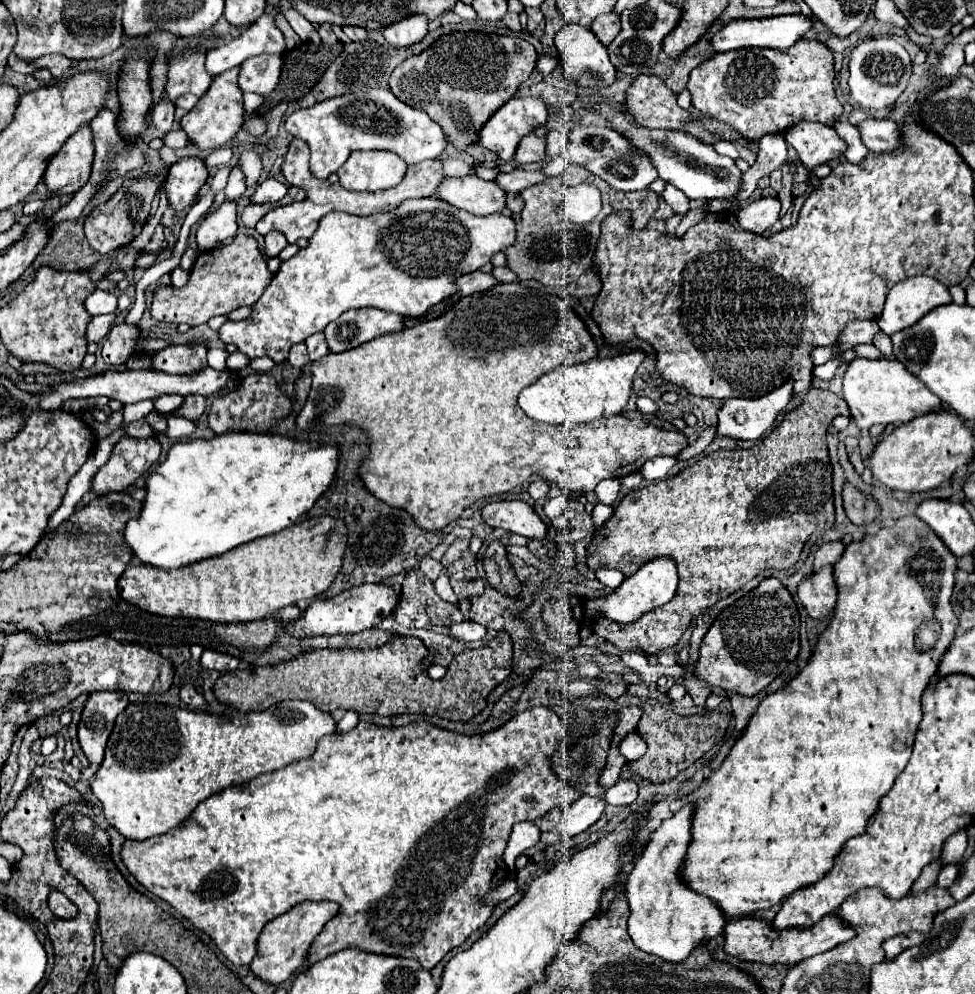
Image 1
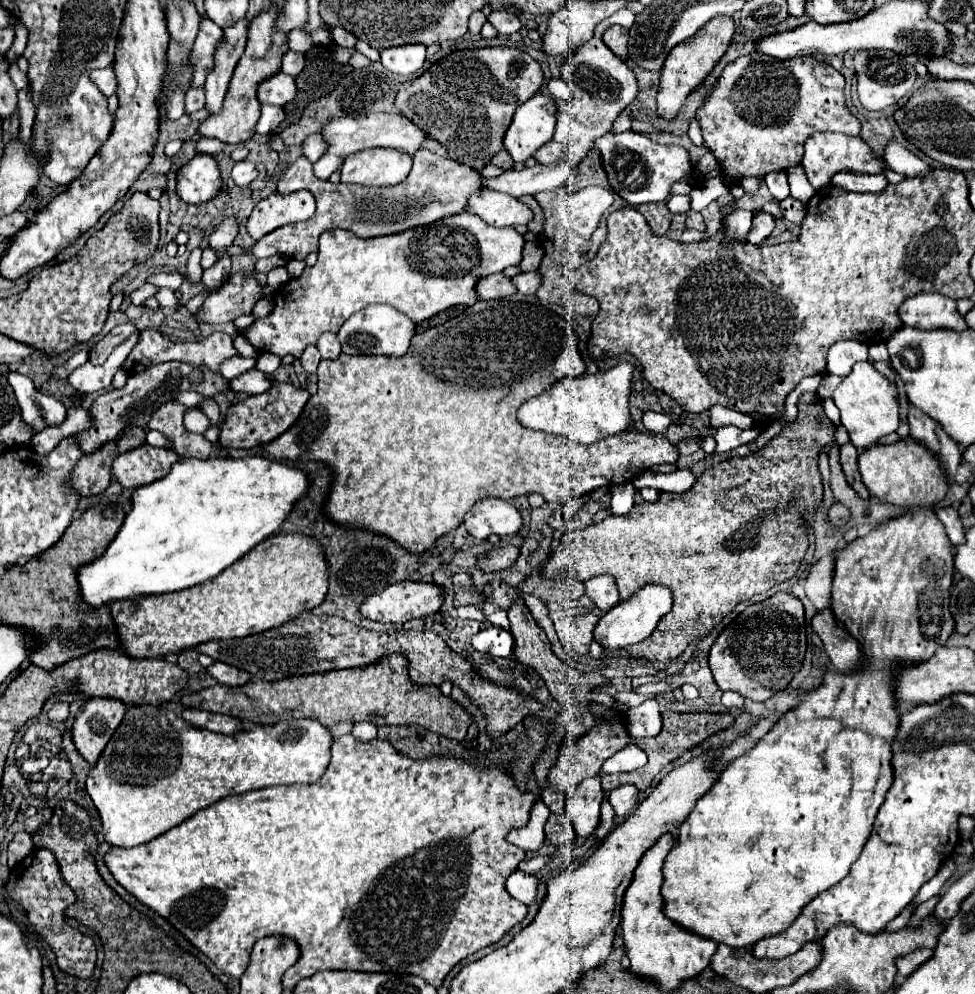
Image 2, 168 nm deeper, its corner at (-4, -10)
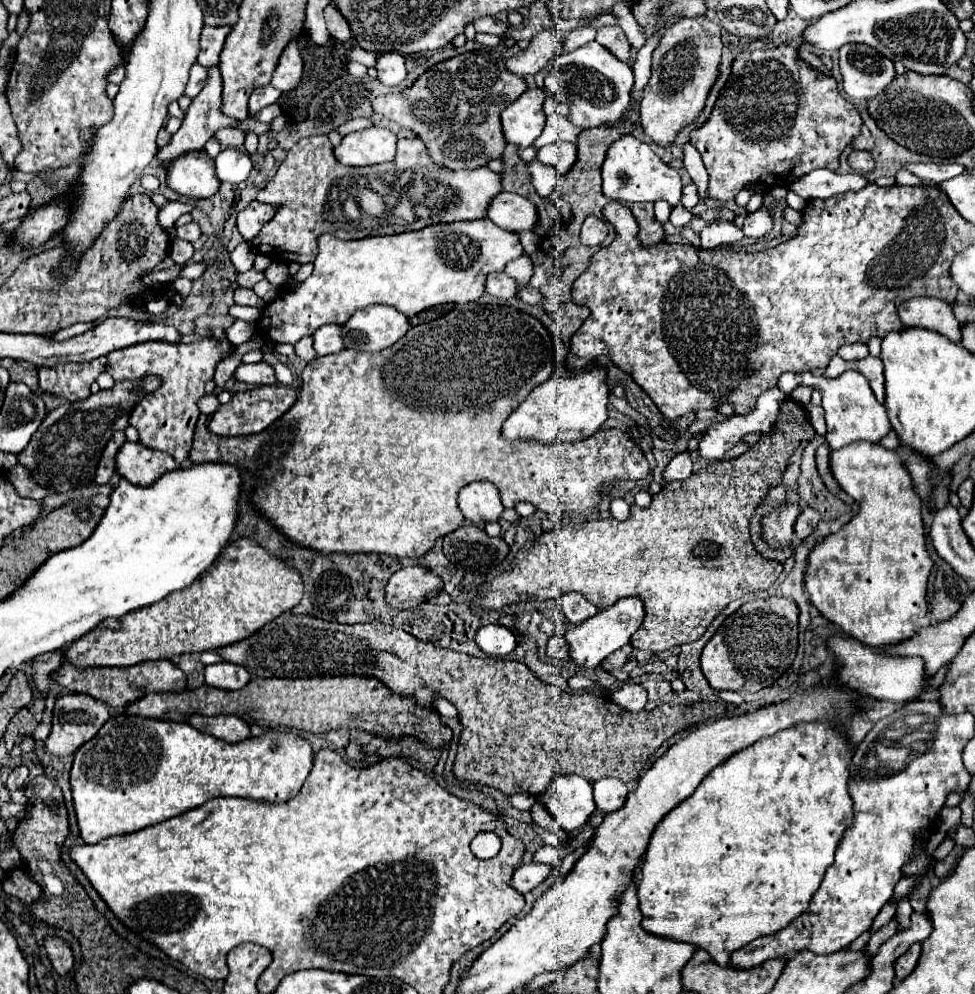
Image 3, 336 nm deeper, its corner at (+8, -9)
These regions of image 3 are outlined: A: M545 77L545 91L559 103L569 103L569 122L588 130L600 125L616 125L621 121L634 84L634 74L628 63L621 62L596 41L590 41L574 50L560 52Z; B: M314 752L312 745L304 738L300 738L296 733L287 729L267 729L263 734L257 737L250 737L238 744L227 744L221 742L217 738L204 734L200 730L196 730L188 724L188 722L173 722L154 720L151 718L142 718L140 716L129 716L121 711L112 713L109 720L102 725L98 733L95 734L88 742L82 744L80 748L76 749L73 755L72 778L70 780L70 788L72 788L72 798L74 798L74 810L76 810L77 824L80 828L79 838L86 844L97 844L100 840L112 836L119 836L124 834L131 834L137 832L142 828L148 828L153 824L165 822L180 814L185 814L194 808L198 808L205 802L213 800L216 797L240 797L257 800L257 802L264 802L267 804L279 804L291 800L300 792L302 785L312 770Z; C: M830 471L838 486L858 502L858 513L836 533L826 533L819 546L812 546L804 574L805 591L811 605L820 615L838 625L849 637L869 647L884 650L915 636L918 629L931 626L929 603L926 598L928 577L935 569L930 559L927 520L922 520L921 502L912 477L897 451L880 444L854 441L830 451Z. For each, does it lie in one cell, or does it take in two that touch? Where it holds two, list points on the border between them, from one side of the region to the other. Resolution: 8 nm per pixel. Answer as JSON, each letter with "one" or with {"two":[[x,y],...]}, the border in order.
{"A":"one","B":"one","C":"one"}

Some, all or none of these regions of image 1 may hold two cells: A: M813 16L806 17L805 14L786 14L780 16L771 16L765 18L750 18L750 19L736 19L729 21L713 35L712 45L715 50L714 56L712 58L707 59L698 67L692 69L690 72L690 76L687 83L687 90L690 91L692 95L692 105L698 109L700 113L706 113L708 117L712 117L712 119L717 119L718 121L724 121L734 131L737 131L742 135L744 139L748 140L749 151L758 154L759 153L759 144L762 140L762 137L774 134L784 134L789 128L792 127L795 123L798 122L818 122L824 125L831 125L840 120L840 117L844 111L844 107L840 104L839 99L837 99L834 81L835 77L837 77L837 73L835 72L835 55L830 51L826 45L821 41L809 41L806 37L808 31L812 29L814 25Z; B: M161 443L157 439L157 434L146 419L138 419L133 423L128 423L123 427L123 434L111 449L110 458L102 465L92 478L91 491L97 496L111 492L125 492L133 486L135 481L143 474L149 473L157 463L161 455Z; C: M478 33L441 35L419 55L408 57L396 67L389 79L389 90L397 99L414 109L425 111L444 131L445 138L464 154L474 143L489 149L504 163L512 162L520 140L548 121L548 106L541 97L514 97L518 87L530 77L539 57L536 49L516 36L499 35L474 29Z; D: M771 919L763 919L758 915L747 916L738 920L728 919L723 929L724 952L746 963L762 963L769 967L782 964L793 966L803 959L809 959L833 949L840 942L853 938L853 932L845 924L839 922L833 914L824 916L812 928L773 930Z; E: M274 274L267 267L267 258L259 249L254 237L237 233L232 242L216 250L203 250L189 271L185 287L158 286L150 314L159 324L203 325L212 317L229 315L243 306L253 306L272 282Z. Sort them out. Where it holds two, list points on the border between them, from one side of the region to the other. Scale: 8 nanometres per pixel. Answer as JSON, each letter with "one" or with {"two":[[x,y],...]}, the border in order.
{"A":{"two":[[803,39],[796,41],[782,51],[766,47],[742,47],[730,51],[715,52]]},"B":{"two":[[156,435],[143,438],[122,436]]},"C":{"two":[[513,97],[483,125],[477,136],[477,142]]},"D":"one","E":"one"}

